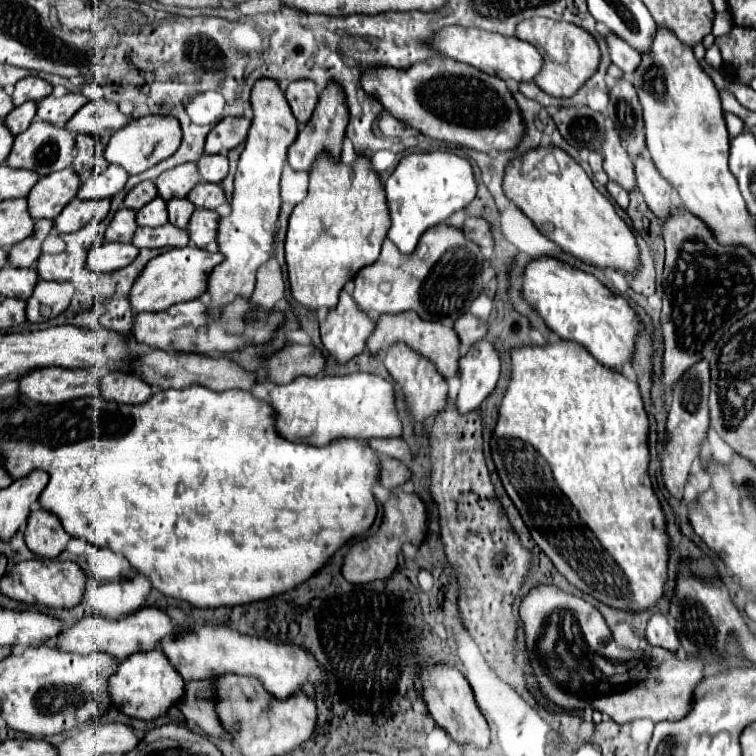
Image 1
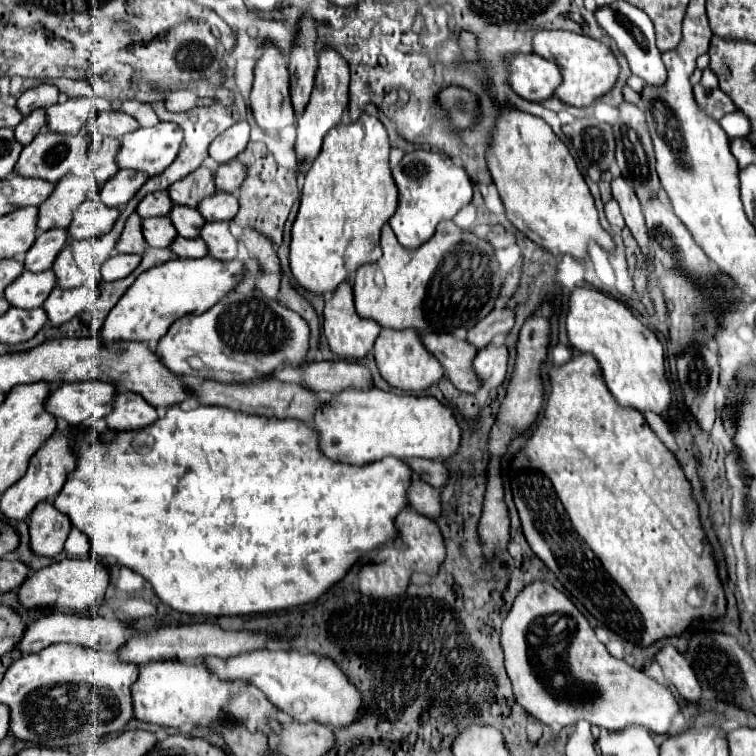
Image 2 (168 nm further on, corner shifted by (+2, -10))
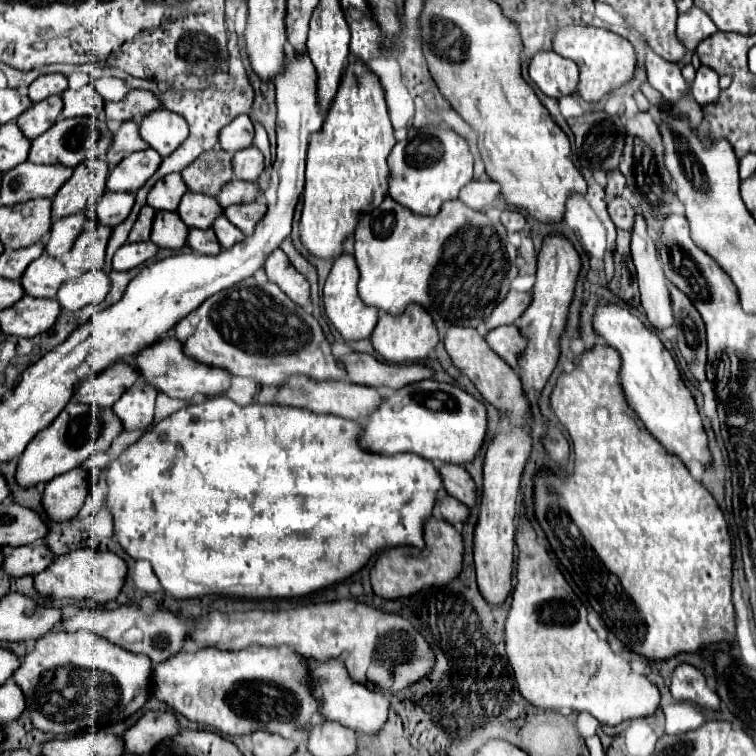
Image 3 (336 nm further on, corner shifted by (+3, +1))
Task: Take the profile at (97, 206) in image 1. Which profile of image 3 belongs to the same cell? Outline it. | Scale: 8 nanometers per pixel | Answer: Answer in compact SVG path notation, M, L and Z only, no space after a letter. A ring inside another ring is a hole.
M104 192L96 202L98 222L104 226L116 226L130 214L134 204L134 194L130 192Z

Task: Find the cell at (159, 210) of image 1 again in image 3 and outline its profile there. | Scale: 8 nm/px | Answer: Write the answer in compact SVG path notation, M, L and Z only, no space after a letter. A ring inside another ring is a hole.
M162 210L156 212L152 224L152 236L150 236L150 240L156 246L180 250L186 244L186 236L188 236L188 228L186 224L182 224L182 220L178 220L176 212L162 212Z

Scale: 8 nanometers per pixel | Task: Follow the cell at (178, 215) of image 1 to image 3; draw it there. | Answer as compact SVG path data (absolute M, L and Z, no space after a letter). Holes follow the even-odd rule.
M186 192L180 200L178 214L188 228L210 228L212 222L222 214L222 208L212 196Z

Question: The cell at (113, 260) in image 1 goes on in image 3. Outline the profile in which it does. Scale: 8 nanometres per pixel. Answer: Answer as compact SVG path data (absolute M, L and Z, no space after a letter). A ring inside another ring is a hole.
M150 240L146 242L138 242L138 244L124 244L122 248L118 248L118 252L112 258L112 268L114 270L130 270L140 266L142 262L146 262L148 258L152 258L156 254L158 246L154 246Z

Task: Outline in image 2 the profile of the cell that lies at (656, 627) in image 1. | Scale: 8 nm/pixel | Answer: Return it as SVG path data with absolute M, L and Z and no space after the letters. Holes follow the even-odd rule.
M669 645L663 651L659 651L657 663L663 667L667 681L671 685L675 685L679 697L685 699L687 703L697 705L701 699L701 687L699 687L699 681L693 673L691 665L685 661L685 657Z

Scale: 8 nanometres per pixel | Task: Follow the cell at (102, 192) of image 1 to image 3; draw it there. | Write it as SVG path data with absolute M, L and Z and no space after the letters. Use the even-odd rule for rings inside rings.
M152 148L124 158L108 176L106 188L112 192L136 192L160 166L162 158Z

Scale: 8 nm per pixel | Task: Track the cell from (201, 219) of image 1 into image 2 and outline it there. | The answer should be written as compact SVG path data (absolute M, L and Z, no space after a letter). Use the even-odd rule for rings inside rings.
M227 221L205 223L201 231L201 239L207 241L211 257L219 261L229 261L237 257L237 239L231 235Z

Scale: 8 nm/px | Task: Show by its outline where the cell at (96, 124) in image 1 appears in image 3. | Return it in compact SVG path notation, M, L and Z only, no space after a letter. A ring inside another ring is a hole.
M130 90L124 100L104 104L106 118L116 120L116 122L138 120L138 118L144 118L146 114L150 114L158 108L162 108L160 100L148 90Z

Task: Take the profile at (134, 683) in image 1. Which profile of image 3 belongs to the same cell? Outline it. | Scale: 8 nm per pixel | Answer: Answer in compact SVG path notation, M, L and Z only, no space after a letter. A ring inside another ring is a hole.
M250 646L236 652L222 652L218 648L182 650L154 668L152 684L154 684L152 686L154 698L164 702L170 710L180 712L192 722L212 726L228 738L250 736L258 730L290 738L292 732L300 730L300 726L306 724L314 712L318 712L318 704L308 688L304 662L288 646L278 646L278 648Z

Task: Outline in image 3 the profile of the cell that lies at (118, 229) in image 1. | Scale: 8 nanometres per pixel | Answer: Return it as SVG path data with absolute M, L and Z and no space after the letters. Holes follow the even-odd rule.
M142 206L142 210L140 210L140 214L138 214L138 220L134 222L134 228L130 230L128 242L142 242L142 240L148 240L148 238L150 238L154 212L156 212L156 210L150 208L150 206Z

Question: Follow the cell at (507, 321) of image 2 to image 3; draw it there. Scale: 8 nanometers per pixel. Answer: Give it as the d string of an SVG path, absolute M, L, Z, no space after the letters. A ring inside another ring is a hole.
M510 290L508 296L486 318L486 322L484 322L486 328L492 330L492 328L498 328L498 326L504 326L504 324L514 324L522 316L522 312L530 304L530 300L532 300L530 292Z

